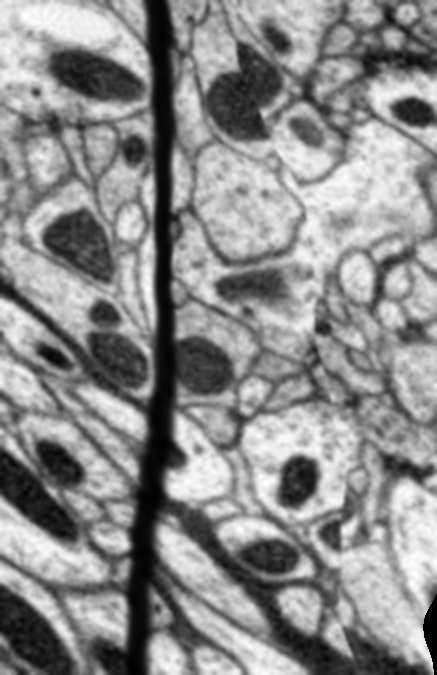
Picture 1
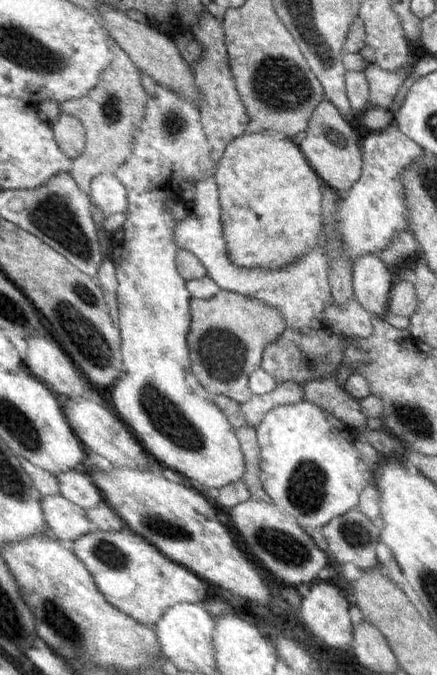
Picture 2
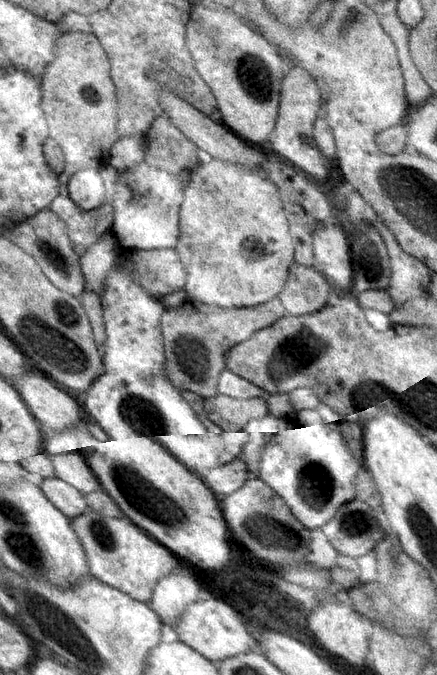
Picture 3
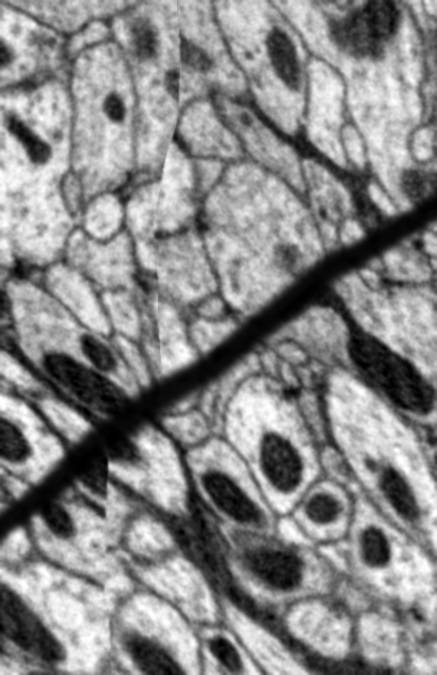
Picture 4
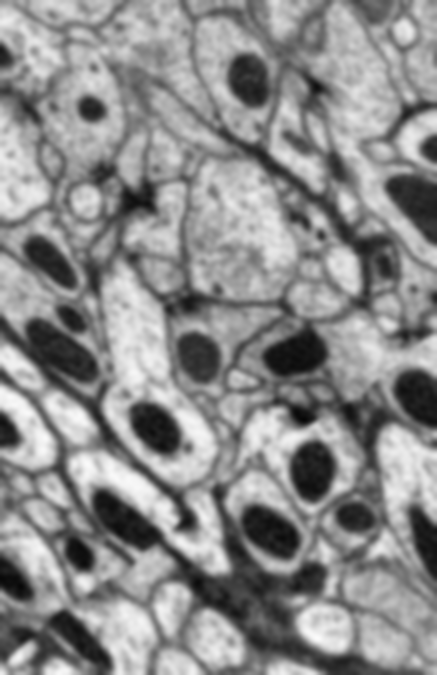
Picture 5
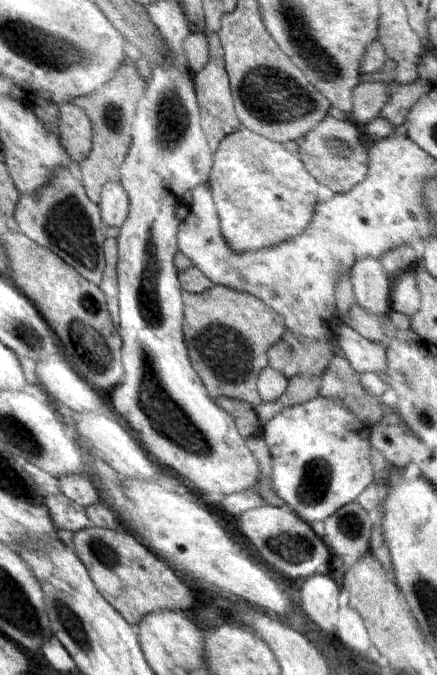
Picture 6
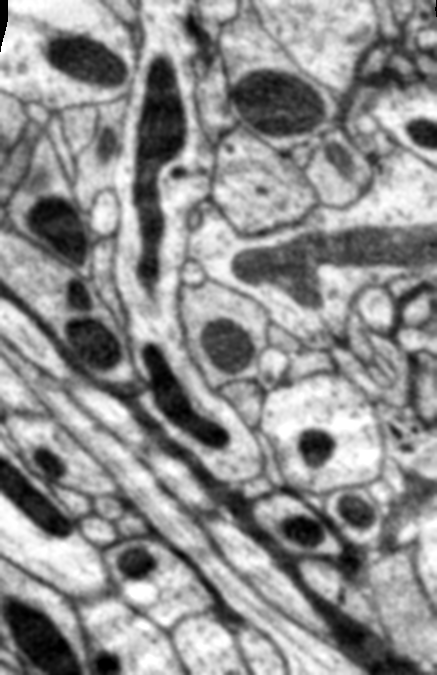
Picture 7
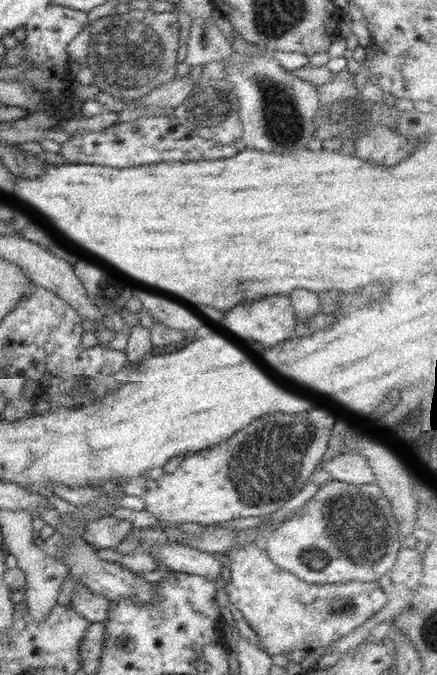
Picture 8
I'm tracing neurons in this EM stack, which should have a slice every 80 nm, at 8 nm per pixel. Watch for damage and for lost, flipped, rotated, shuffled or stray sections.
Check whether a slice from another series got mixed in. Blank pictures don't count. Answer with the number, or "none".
8

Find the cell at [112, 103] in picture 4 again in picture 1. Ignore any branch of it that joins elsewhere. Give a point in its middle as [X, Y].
[119, 185]

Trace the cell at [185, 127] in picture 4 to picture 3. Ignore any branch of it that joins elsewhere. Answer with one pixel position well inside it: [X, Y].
[167, 149]

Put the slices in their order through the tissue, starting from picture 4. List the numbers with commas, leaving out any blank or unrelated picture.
4, 3, 5, 2, 6, 1, 7

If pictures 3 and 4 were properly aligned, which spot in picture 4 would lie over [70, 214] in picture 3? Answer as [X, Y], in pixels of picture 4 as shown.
[90, 251]

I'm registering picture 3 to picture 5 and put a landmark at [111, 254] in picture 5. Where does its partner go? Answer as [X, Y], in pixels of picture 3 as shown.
[112, 248]

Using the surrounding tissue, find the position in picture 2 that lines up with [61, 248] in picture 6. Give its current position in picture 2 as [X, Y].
[44, 232]

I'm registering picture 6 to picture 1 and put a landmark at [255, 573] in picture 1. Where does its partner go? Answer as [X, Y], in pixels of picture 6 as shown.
[285, 563]

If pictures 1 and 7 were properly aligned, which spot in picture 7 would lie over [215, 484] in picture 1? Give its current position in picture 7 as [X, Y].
[244, 461]

